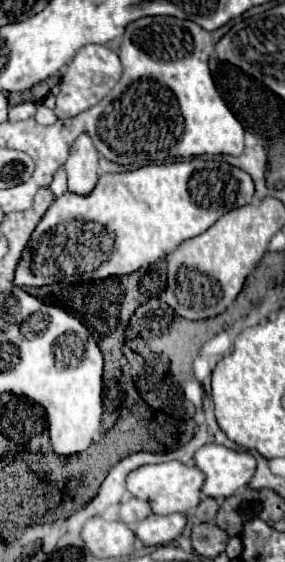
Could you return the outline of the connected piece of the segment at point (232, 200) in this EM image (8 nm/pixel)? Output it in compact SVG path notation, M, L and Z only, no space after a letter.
M196 156L170 164L154 162L120 174L104 174L90 194L80 196L66 192L54 200L40 220L40 226L36 226L28 242L28 250L24 250L24 258L16 268L16 284L44 286L54 282L88 282L96 278L132 274L140 266L158 262L180 242L202 234L228 210L250 204L252 196L254 182L248 172L210 156Z

